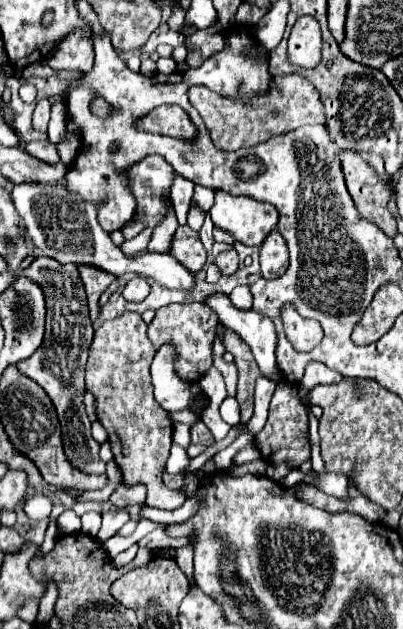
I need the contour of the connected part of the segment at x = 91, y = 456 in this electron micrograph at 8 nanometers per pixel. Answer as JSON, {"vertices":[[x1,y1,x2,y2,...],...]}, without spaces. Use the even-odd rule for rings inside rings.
{"vertices":[[36,255,30,267,22,273,26,279,34,281,44,291,46,301,46,325,44,325,44,341,36,349,36,353,24,361,18,361,16,367,26,377,34,379,52,399,60,425,62,425,62,443,68,461,84,471,102,475,106,471,106,463,98,457,98,443,90,435,90,419,84,411,84,367,88,359,88,349,94,337,92,321,88,317,88,301,82,279,78,275,76,265,62,265,46,255]]}

